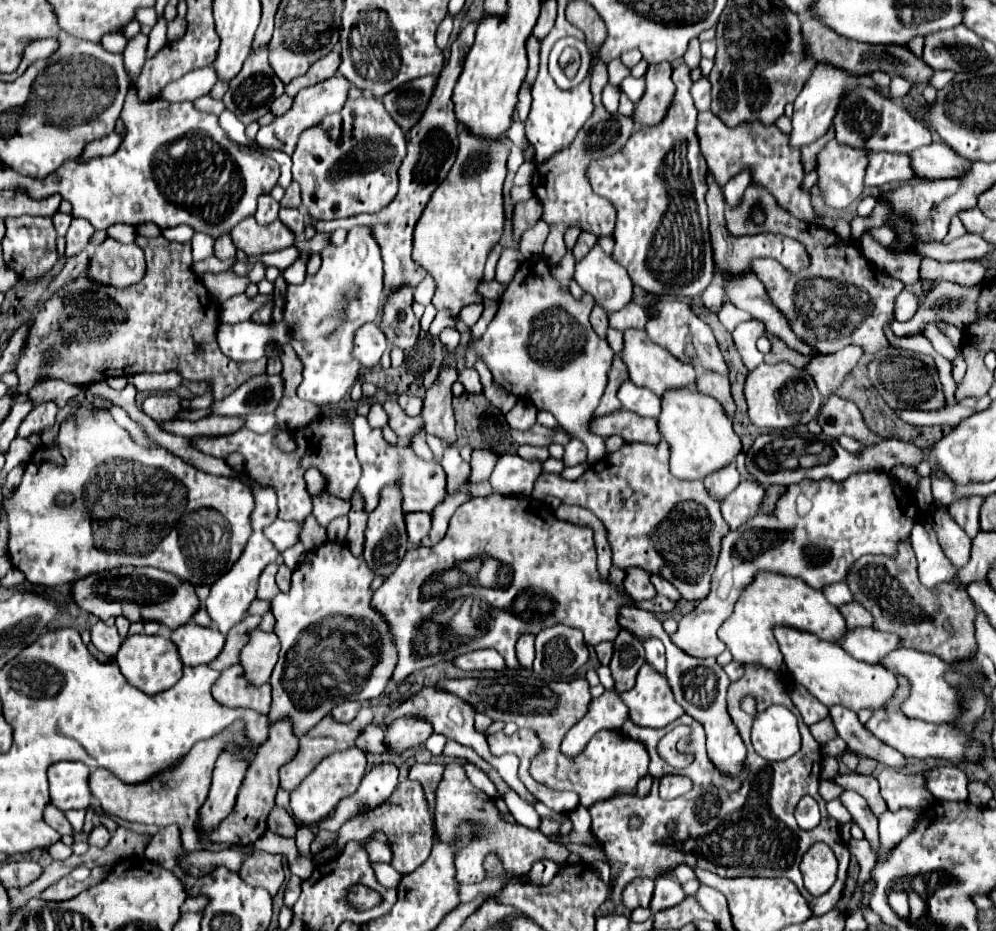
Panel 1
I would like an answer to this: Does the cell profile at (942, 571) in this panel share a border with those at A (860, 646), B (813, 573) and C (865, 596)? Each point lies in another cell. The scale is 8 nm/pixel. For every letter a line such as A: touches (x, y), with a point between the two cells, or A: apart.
A: apart
B: touches (912, 526)
C: touches (917, 569)

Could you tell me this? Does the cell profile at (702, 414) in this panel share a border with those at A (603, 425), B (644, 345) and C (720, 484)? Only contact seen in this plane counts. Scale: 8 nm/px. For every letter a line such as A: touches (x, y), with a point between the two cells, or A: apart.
A: touches (657, 429)
B: touches (676, 387)
C: touches (718, 470)

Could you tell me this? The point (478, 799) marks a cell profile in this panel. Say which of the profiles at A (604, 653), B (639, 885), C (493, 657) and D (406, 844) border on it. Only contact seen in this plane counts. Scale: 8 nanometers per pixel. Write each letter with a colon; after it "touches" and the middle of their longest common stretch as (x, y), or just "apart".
A: apart
B: apart
C: apart
D: touches (434, 828)

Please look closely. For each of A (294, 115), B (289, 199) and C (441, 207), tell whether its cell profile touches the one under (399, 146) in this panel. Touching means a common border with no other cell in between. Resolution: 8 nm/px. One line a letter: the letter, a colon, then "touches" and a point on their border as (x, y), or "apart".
A: touches (315, 125)
B: touches (300, 190)
C: apart

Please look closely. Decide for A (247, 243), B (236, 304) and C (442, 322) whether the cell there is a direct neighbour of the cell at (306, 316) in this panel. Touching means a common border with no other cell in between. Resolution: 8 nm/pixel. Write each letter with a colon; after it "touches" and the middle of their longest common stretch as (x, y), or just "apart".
A: apart
B: touches (235, 322)
C: apart

